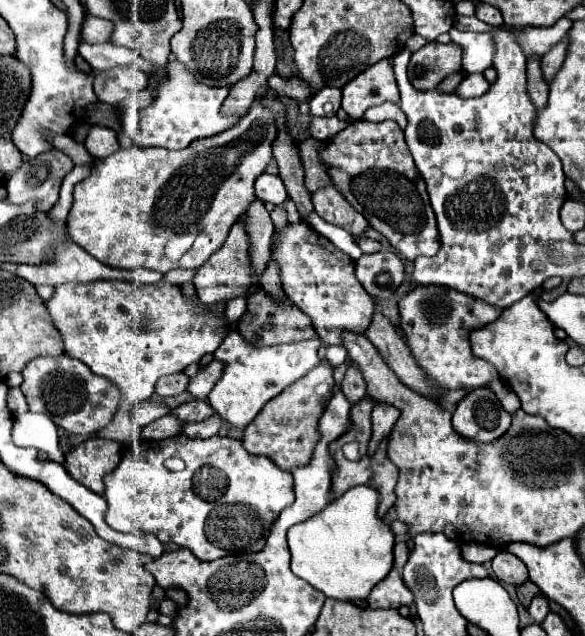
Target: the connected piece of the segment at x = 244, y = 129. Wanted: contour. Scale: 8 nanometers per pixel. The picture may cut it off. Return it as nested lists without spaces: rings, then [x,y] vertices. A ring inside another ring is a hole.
[[[261,99],[253,101],[247,115],[231,129],[213,137],[195,139],[189,147],[181,151],[137,147],[131,135],[137,133],[141,123],[141,111],[145,109],[140,110],[139,118],[125,118],[123,113],[120,117],[120,131],[117,134],[119,151],[105,159],[95,161],[95,165],[91,167],[91,175],[75,185],[73,191],[75,201],[67,217],[67,231],[71,239],[101,263],[119,269],[145,267],[151,271],[167,273],[177,267],[179,269],[201,267],[223,245],[233,223],[239,221],[243,211],[255,199],[253,183],[265,171],[265,167],[273,157],[271,145],[273,139],[277,137],[277,127],[275,127],[273,113],[267,111],[261,103],[263,103]],[[179,233],[195,233],[197,237],[193,247],[187,251],[187,255],[183,255],[179,261],[171,261],[165,255],[165,243],[169,237]]]

